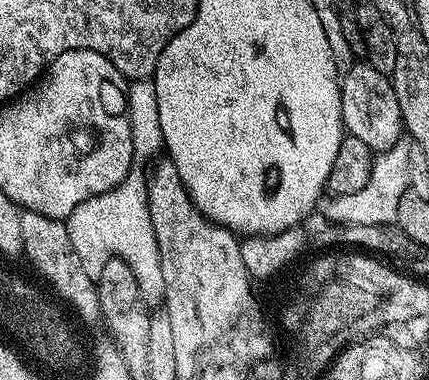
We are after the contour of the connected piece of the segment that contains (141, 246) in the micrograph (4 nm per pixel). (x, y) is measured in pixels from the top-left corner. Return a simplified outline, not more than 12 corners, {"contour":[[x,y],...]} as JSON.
{"contour":[[146,173],[75,206],[71,246],[94,278],[112,256],[146,301],[165,287]]}

